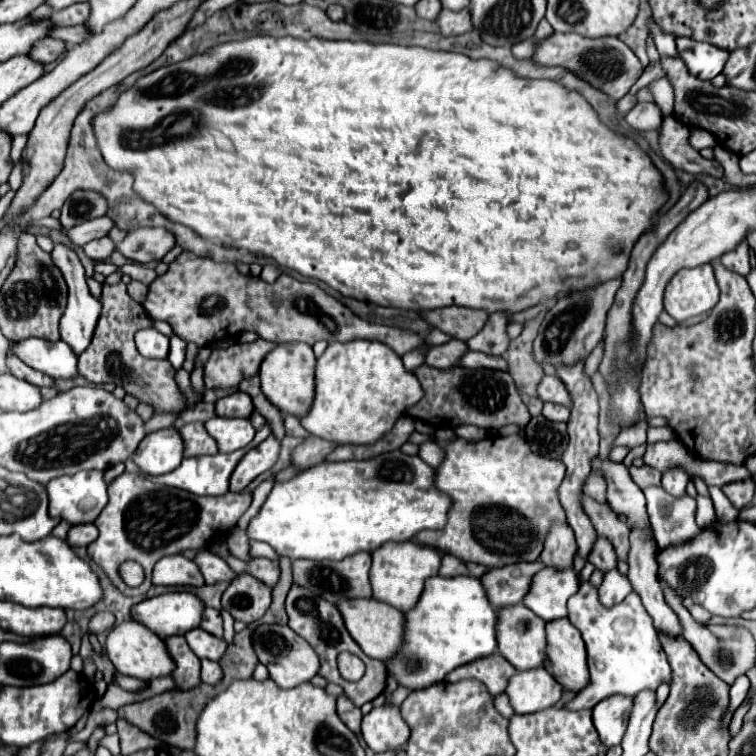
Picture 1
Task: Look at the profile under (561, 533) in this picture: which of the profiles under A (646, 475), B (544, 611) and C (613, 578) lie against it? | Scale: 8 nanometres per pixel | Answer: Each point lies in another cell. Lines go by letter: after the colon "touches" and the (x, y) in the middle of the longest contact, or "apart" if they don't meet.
A: apart
B: touches (558, 569)
C: apart

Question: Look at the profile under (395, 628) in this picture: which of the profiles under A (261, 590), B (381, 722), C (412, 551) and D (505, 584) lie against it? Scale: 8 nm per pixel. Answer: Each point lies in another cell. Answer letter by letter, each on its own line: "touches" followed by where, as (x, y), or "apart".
A: apart
B: apart
C: touches (388, 604)
D: apart

